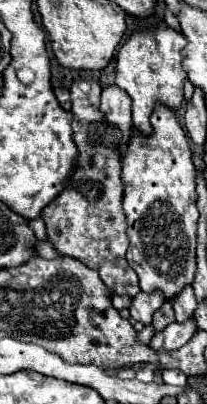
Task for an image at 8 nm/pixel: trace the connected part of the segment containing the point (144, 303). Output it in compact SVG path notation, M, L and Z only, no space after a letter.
M138 293L134 299L132 299L132 305L130 305L130 315L134 321L140 321L142 325L150 325L152 323L152 315L156 309L160 309L164 303L164 297L162 295L154 295L154 293Z

